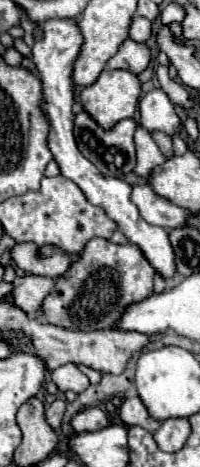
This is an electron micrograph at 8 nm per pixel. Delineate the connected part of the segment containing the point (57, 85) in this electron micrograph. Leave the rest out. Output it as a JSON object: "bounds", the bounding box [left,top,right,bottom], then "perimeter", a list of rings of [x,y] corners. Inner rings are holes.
{"bounds":[32,19,176,277],"perimeter":[[[48,19],[40,25],[42,29],[42,39],[36,41],[34,39],[34,47],[32,47],[32,55],[34,55],[34,63],[38,67],[38,73],[40,73],[40,79],[42,79],[42,91],[44,91],[44,111],[46,111],[46,117],[48,117],[48,123],[50,123],[50,137],[48,137],[48,145],[50,145],[50,151],[54,155],[54,161],[60,165],[60,171],[64,177],[72,179],[80,191],[84,193],[84,197],[96,205],[96,207],[102,207],[106,211],[106,215],[118,223],[118,229],[128,237],[128,241],[136,243],[142,253],[146,255],[146,259],[150,261],[150,265],[162,275],[162,277],[172,277],[176,271],[174,271],[174,251],[170,247],[170,241],[168,241],[168,233],[166,229],[162,227],[156,227],[156,225],[150,225],[146,223],[140,213],[138,213],[138,207],[132,203],[130,199],[130,193],[132,193],[132,185],[128,185],[126,181],[118,179],[118,177],[106,177],[102,175],[94,163],[90,163],[80,151],[78,151],[78,145],[74,141],[74,135],[72,135],[72,119],[74,119],[74,113],[72,113],[72,105],[74,105],[74,95],[72,95],[72,67],[74,67],[74,61],[78,59],[80,55],[80,49],[82,49],[82,43],[84,43],[84,37],[80,33],[80,27],[78,27],[78,21],[76,19]]]}

